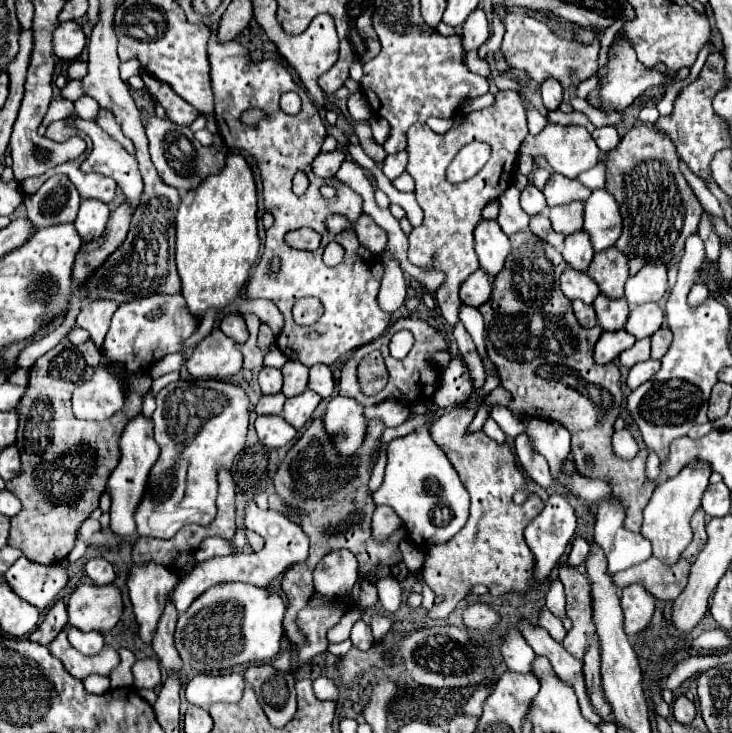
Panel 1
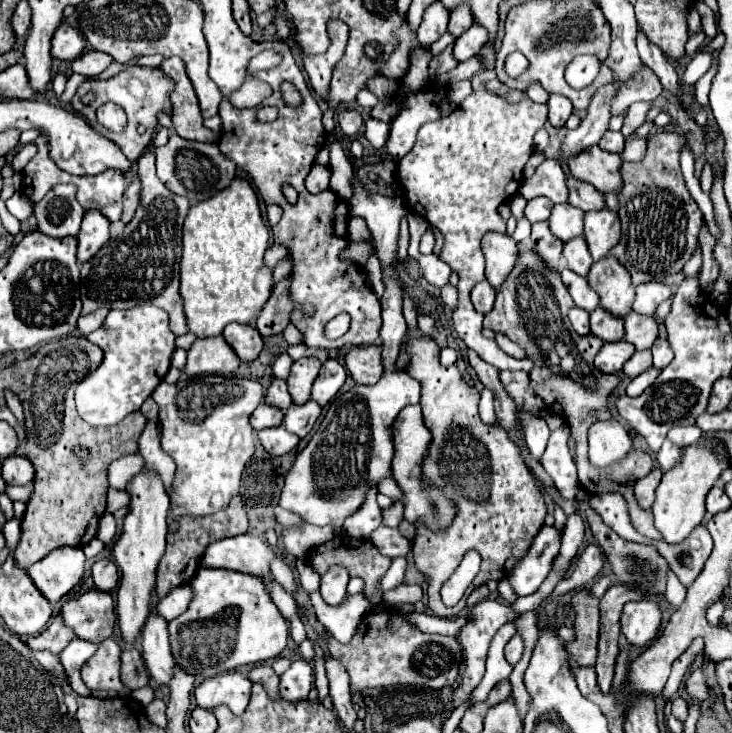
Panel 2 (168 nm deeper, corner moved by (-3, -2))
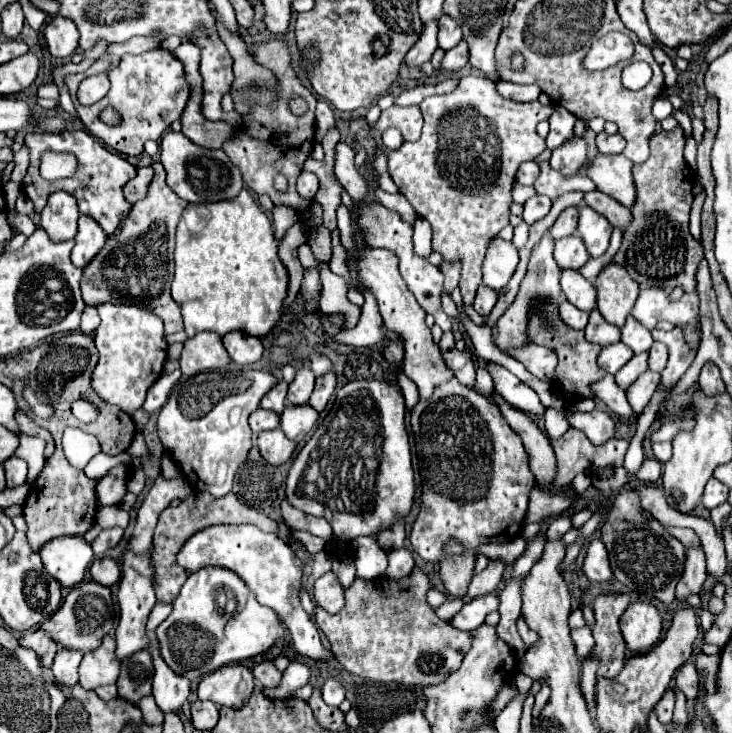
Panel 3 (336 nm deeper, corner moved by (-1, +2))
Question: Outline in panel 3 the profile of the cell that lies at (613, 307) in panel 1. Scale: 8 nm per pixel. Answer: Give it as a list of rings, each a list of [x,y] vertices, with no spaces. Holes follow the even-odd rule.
[[[598,310],[590,312],[590,322],[586,326],[586,340],[598,346],[610,346],[620,342],[620,328],[608,324]]]

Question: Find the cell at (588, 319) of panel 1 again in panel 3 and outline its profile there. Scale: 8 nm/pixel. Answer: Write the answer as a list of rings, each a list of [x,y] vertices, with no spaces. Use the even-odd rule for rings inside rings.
[[[562,300],[558,304],[558,312],[560,312],[562,322],[568,324],[570,328],[574,328],[574,330],[584,330],[586,324],[588,324],[588,312],[578,310],[574,304],[568,304],[566,300]]]

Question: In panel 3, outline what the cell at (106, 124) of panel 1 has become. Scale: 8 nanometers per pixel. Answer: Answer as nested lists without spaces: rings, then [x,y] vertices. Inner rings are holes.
[[[164,48],[148,50],[138,56],[126,54],[120,58],[118,64],[112,64],[110,56],[104,54],[86,72],[68,74],[64,78],[64,84],[68,86],[68,92],[74,100],[78,116],[84,122],[84,126],[88,128],[88,132],[124,156],[140,156],[144,152],[146,140],[160,140],[162,134],[170,128],[170,124],[182,116],[182,112],[188,104],[188,96],[190,96],[190,84],[184,78],[182,62]],[[100,72],[108,74],[108,78],[110,78],[112,86],[110,86],[108,94],[92,106],[82,106],[76,98],[78,84],[84,78],[88,78],[92,74],[100,74]],[[108,106],[112,106],[120,114],[120,122],[114,126],[100,120],[100,112]]]

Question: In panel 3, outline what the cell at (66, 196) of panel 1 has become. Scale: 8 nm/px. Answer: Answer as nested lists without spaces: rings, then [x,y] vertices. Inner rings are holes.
[[[56,192],[48,198],[46,208],[40,214],[42,228],[54,242],[64,242],[76,236],[76,222],[80,218],[76,200],[70,194]]]

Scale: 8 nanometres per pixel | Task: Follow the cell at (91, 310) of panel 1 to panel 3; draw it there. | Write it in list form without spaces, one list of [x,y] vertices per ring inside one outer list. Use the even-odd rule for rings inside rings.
[[[86,306],[84,314],[82,314],[82,322],[80,322],[80,332],[84,334],[92,334],[100,324],[100,316],[96,314],[94,306]]]

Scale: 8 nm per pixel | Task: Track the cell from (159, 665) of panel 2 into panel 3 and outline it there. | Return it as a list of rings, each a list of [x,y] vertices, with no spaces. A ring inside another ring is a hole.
[[[156,640],[150,642],[150,650],[152,650],[154,668],[156,668],[154,686],[152,686],[154,700],[162,712],[178,712],[178,710],[182,710],[184,702],[190,696],[190,682],[178,674],[174,674],[172,670],[168,670],[166,662],[158,654]]]

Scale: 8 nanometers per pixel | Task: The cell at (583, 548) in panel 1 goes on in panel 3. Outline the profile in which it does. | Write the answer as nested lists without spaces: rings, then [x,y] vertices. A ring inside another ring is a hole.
[[[592,540],[588,546],[588,554],[584,560],[584,574],[594,582],[608,582],[612,580],[612,570],[608,562],[608,552],[602,540]]]

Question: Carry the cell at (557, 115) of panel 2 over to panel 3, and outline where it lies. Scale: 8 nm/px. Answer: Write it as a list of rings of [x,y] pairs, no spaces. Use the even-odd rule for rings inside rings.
[[[556,106],[556,112],[550,118],[550,134],[546,138],[546,146],[550,150],[556,150],[568,140],[576,138],[574,124],[576,124],[576,116],[568,114],[568,110],[564,110],[562,106]]]

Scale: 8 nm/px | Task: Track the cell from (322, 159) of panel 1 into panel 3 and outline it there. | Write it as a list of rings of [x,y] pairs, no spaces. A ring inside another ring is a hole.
[[[302,172],[296,182],[296,190],[304,200],[312,200],[318,192],[318,178],[310,172]]]

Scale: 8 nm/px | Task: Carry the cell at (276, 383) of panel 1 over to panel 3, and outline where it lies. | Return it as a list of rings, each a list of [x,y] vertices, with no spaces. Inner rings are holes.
[[[280,380],[260,402],[260,408],[264,410],[272,410],[276,414],[280,414],[286,408],[286,392],[288,392],[288,384],[284,380]]]

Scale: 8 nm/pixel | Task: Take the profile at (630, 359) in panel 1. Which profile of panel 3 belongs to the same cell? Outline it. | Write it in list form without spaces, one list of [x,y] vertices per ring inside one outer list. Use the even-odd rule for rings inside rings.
[[[646,352],[632,356],[632,358],[622,366],[622,370],[616,374],[616,384],[618,384],[622,390],[626,390],[642,372],[648,370],[646,360],[648,360],[648,354],[646,354]]]

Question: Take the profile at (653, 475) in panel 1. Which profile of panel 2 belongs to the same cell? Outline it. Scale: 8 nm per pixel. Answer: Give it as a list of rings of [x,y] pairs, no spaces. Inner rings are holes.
[[[656,466],[648,476],[644,476],[644,478],[640,478],[638,482],[636,482],[636,500],[638,500],[638,504],[642,506],[642,508],[650,508],[652,504],[654,504],[654,490],[656,490],[656,486],[658,486],[658,482],[660,482],[660,478],[662,478],[662,472],[660,472],[660,468]]]

